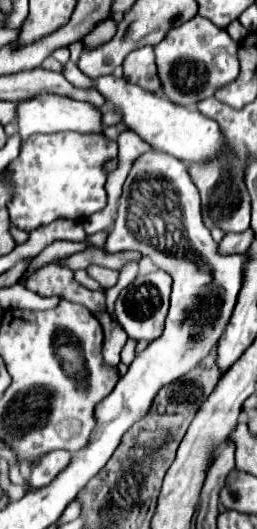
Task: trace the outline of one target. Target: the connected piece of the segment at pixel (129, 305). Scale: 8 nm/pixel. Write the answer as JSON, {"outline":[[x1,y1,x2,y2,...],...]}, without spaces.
{"outline":[[155,270,151,274,139,274,127,288,119,292,115,302,115,318,121,328,135,340,155,340,163,332,165,316,169,310,169,294,171,294,171,276,165,270]]}

